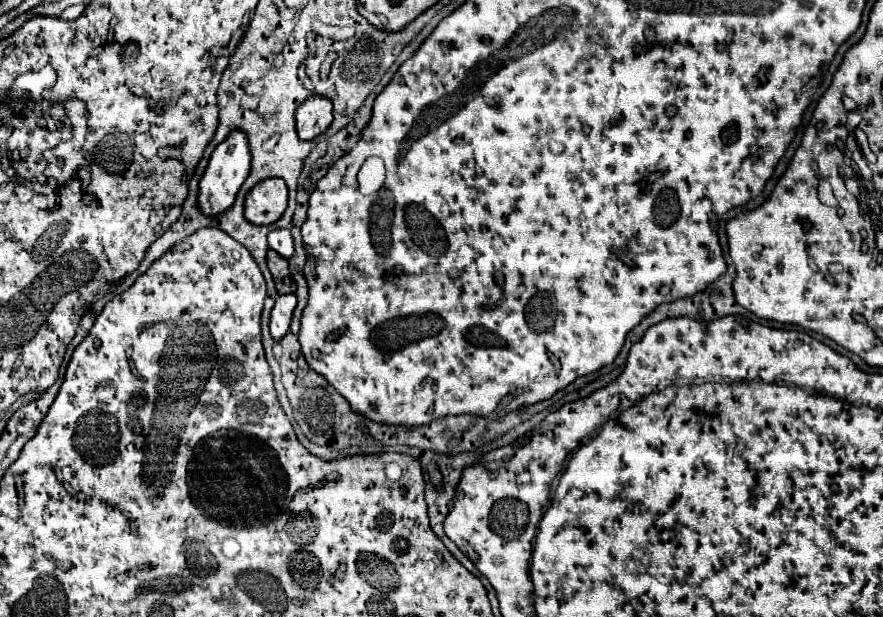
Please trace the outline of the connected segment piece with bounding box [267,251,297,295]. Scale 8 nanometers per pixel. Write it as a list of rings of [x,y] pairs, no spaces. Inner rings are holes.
[[[267,251],[267,265],[269,265],[269,271],[273,275],[277,293],[279,295],[283,295],[283,293],[295,293],[297,285],[291,279],[291,273],[289,273],[289,267],[287,267],[287,259],[281,257],[281,255],[277,255],[275,251]]]

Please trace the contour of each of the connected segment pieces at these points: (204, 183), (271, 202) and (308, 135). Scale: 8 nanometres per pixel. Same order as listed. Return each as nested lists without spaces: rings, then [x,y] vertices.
[[[233,129],[233,131],[229,131],[227,139],[215,147],[215,151],[209,159],[209,165],[201,177],[201,183],[199,183],[201,211],[207,215],[217,215],[217,213],[223,213],[225,209],[229,209],[235,201],[239,185],[243,185],[243,181],[247,179],[249,169],[251,169],[251,151],[249,151],[247,135],[241,133],[239,129]]]
[[[269,177],[257,183],[245,197],[245,219],[253,225],[271,225],[287,209],[287,185]]]
[[[313,95],[305,99],[295,113],[297,119],[297,135],[301,139],[313,139],[321,135],[333,121],[333,103],[325,99],[325,95]]]

